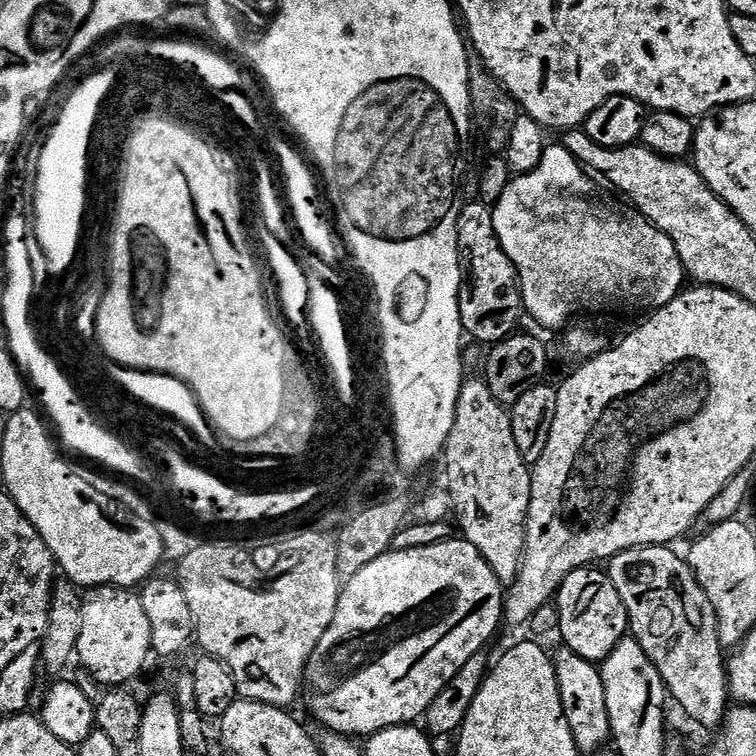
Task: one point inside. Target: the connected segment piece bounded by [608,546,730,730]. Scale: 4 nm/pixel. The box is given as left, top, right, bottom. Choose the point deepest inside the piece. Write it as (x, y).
(670, 616)

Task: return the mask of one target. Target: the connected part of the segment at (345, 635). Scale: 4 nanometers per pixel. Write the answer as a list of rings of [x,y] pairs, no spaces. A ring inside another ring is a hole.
[[[451,538],[440,544],[406,549],[401,552],[393,550],[384,552],[378,558],[374,558],[374,562],[370,562],[370,566],[362,566],[362,570],[358,570],[358,574],[347,577],[346,583],[341,587],[334,622],[330,622],[326,634],[322,634],[322,642],[318,642],[314,654],[308,659],[302,685],[302,704],[308,707],[309,714],[320,723],[321,729],[353,738],[367,738],[376,732],[393,728],[399,724],[415,725],[423,717],[430,702],[434,702],[434,698],[438,698],[438,694],[442,694],[446,682],[450,682],[454,678],[454,674],[458,674],[458,670],[462,670],[462,666],[466,666],[466,662],[470,662],[470,658],[474,658],[474,654],[483,652],[489,647],[488,639],[499,628],[502,628],[505,595],[505,586],[495,576],[494,570],[487,564],[486,558],[470,541],[463,538]]]

